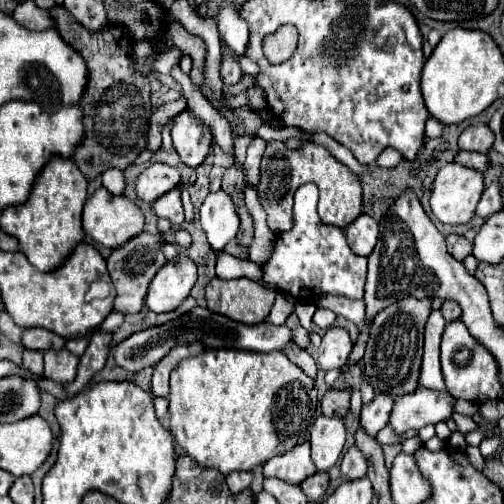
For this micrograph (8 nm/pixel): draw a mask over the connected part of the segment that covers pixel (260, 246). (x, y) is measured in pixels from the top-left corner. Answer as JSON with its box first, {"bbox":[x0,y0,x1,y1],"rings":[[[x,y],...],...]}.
{"bbox":[244,186,276,264],"rings":[[[246,186],[244,194],[246,194],[246,206],[250,208],[252,218],[254,218],[254,240],[250,244],[250,260],[256,264],[264,264],[274,250],[274,238],[276,236],[266,226],[266,214],[258,202],[256,190],[252,186]]]}

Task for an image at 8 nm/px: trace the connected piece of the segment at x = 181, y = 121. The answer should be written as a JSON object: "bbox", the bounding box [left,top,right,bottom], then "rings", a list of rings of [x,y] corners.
{"bbox":[172,110,212,168],"rings":[[[184,110],[174,118],[172,140],[180,160],[190,168],[200,166],[212,146],[210,128],[200,118],[196,118],[190,110]]]}

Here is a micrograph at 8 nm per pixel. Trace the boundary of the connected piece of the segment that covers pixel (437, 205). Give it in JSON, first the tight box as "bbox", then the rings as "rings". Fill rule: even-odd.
{"bbox":[430,162,482,224],"rings":[[[450,162],[438,172],[434,180],[430,206],[438,220],[466,224],[474,216],[482,192],[482,172]]]}

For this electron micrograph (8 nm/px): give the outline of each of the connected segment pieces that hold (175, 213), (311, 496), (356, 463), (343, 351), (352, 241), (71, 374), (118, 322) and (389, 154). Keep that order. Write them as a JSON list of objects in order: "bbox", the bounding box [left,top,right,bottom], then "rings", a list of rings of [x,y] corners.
[{"bbox":[152,188,184,226],"rings":[[[174,188],[168,194],[164,194],[162,198],[158,198],[152,204],[154,212],[158,218],[166,218],[170,220],[174,226],[180,226],[184,222],[184,210],[182,210],[182,200],[180,200],[180,192]]]},{"bbox":[300,472,330,500],"rings":[[[316,472],[312,478],[306,478],[300,486],[302,486],[304,494],[308,496],[308,500],[318,500],[320,496],[324,496],[328,482],[330,482],[328,472]]]},{"bbox":[342,444,366,480],"rings":[[[352,444],[342,458],[342,476],[346,476],[348,480],[366,476],[366,458],[356,444]]]},{"bbox":[318,328,352,370],"rings":[[[328,328],[328,332],[322,336],[318,364],[324,370],[340,369],[346,363],[350,350],[352,350],[352,344],[350,344],[348,330]]]},{"bbox":[346,214,378,256],"rings":[[[360,214],[348,228],[346,228],[348,246],[356,256],[368,256],[376,242],[378,242],[378,224],[372,216]]]},{"bbox":[44,350,80,384],"rings":[[[48,350],[44,352],[44,376],[58,384],[74,382],[80,358],[68,350]]]},{"bbox":[101,311,125,332],"rings":[[[113,311],[104,322],[101,324],[101,328],[106,332],[113,332],[118,329],[124,322],[125,316],[121,313]]]},{"bbox":[376,148,400,168],"rings":[[[386,148],[382,154],[380,154],[380,158],[376,160],[376,164],[382,164],[382,168],[392,168],[392,166],[398,166],[398,162],[400,162],[400,152],[396,152],[394,148]]]}]

